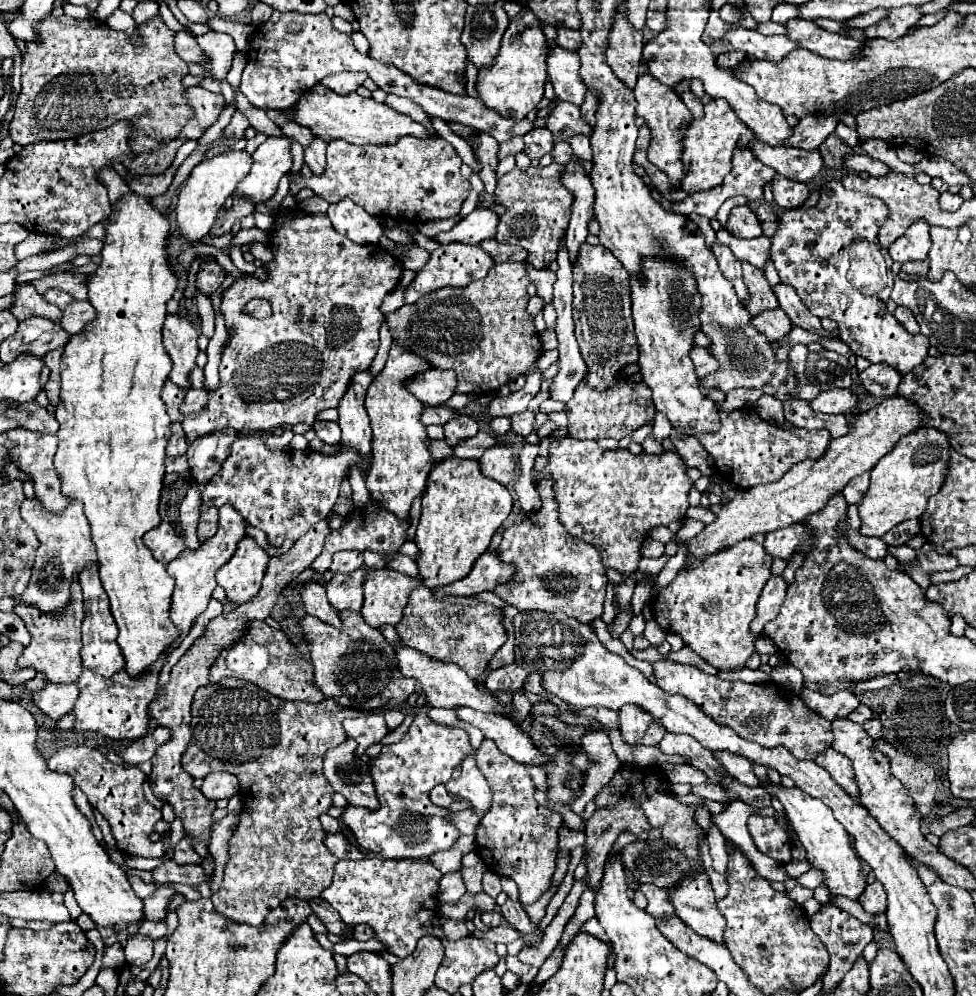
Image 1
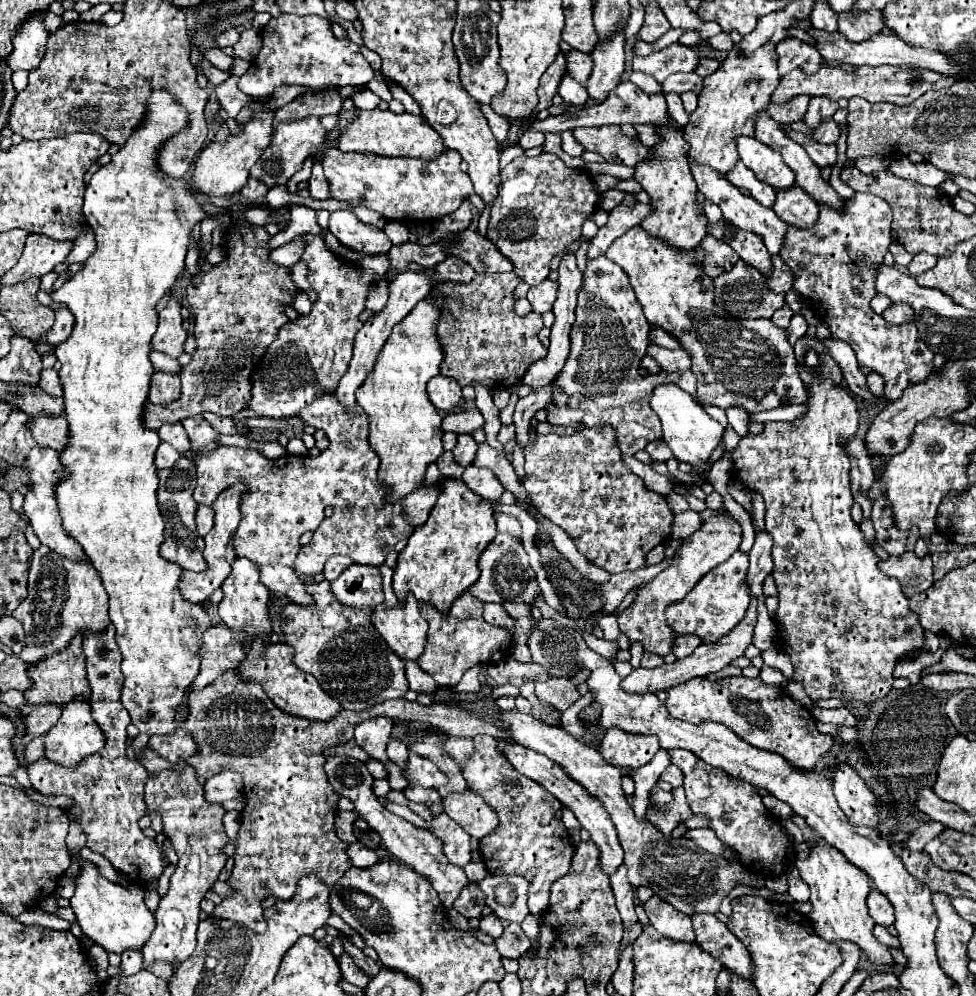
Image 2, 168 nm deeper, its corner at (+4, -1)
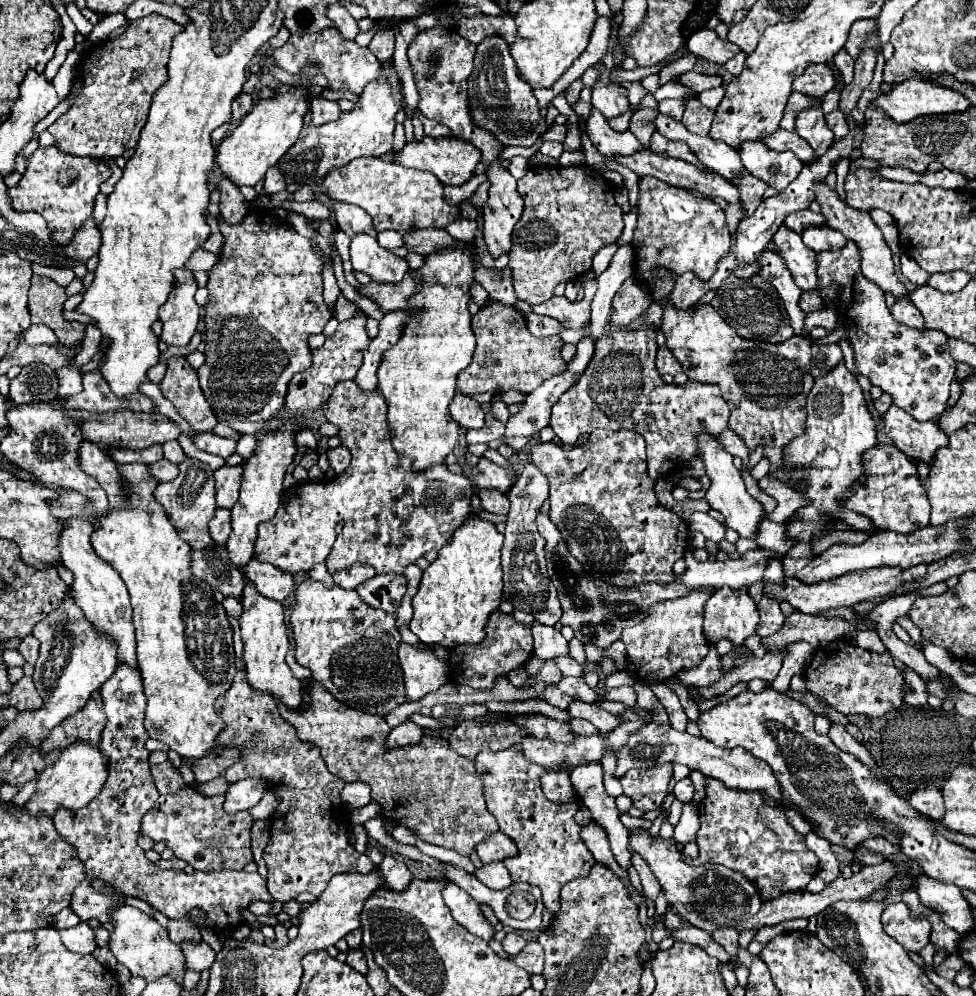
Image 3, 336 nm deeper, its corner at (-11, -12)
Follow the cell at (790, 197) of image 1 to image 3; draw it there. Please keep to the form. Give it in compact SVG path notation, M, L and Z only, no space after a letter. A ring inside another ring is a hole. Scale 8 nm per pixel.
M812 226L812 228L806 228L802 232L802 240L814 252L842 250L846 246L846 238L838 230L832 230L830 226Z

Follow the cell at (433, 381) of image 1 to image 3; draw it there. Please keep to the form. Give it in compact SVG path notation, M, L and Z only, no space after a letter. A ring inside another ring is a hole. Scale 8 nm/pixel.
M464 394L454 396L454 400L450 404L450 414L462 428L476 428L478 430L480 426L484 426L482 406Z

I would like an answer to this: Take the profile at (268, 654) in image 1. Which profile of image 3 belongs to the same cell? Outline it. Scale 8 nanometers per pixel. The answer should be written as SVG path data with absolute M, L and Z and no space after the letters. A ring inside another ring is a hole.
M312 682L310 696L312 696L312 704L306 712L298 712L298 710L290 712L278 704L280 714L284 716L286 722L290 722L296 728L298 738L302 742L310 742L320 748L320 754L322 754L328 770L334 776L338 776L344 782L364 782L370 786L372 800L380 804L380 814L386 822L406 826L420 840L442 846L442 848L456 850L462 856L474 854L476 846L480 842L488 840L494 832L498 832L496 818L492 818L492 814L488 814L488 808L484 802L484 792L482 792L484 784L480 782L480 776L476 774L474 762L460 756L456 750L452 750L448 740L428 734L422 738L420 744L400 746L396 750L384 750L384 738L392 730L388 726L388 722L384 720L384 716L368 714L368 712L352 710L350 706L344 706L328 690L324 690L324 686L320 686L320 682Z

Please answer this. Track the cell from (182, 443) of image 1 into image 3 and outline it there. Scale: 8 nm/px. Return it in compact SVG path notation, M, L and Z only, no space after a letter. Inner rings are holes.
M204 432L204 434L198 434L196 438L192 438L196 448L208 452L208 454L216 454L216 456L222 456L222 458L228 458L236 452L236 444L238 440L234 438L222 438L222 436L216 436L216 434L210 434L210 432Z

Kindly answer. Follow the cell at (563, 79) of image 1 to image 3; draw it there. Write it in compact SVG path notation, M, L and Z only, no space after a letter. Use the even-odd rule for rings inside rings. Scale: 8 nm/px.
M592 110L588 118L588 136L592 144L598 148L602 156L628 156L640 152L644 146L638 142L634 134L618 134L608 126L608 120L598 112Z

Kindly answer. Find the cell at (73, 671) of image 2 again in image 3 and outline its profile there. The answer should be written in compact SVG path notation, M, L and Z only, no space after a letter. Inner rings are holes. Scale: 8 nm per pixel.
M94 692L88 704L80 712L76 712L74 716L70 716L66 722L62 722L52 730L50 734L52 738L48 738L48 742L42 744L42 750L44 752L64 750L76 740L88 740L92 746L98 748L104 724L106 724L106 716L102 710L100 692Z

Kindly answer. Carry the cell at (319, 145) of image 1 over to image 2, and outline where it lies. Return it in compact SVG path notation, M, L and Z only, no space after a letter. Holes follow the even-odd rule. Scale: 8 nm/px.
M319 159L313 163L313 173L311 173L311 179L309 179L309 193L311 193L313 199L327 199L329 197L327 179L323 175L323 167L321 167Z

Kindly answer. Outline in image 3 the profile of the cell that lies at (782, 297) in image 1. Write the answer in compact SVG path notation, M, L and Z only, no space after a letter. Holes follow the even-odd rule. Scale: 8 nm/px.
M890 406L884 424L888 438L892 438L896 448L900 448L912 462L930 466L936 450L948 444L948 436L936 422L916 422L896 406Z

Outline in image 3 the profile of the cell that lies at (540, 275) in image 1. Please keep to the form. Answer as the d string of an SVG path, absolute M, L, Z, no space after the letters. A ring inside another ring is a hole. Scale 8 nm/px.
M596 279L586 280L584 285L584 300L582 302L570 302L568 298L550 298L548 302L542 302L538 306L532 308L532 312L536 314L544 314L544 316L552 316L558 322L562 322L564 328L572 328L572 330L580 330L590 322L591 302L595 296L598 285Z

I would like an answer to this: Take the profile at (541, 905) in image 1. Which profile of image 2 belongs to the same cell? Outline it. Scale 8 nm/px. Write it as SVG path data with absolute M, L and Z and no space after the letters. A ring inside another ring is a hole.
M511 923L505 927L503 935L495 939L495 947L503 957L513 957L519 959L527 949L529 949L529 939L523 933L521 925Z

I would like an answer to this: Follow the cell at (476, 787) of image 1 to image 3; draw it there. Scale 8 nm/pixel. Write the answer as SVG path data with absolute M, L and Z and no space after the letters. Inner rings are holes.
M496 832L476 848L476 854L482 860L482 864L490 864L490 862L502 862L504 858L516 856L518 848L506 834Z

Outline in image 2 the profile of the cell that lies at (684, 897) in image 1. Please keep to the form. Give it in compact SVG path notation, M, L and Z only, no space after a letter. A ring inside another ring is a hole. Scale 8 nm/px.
M697 913L691 915L693 929L697 935L697 945L705 951L709 951L715 959L723 963L723 967L733 969L737 975L751 979L753 963L749 957L749 951L745 945L727 929L725 923L721 923L711 913Z

